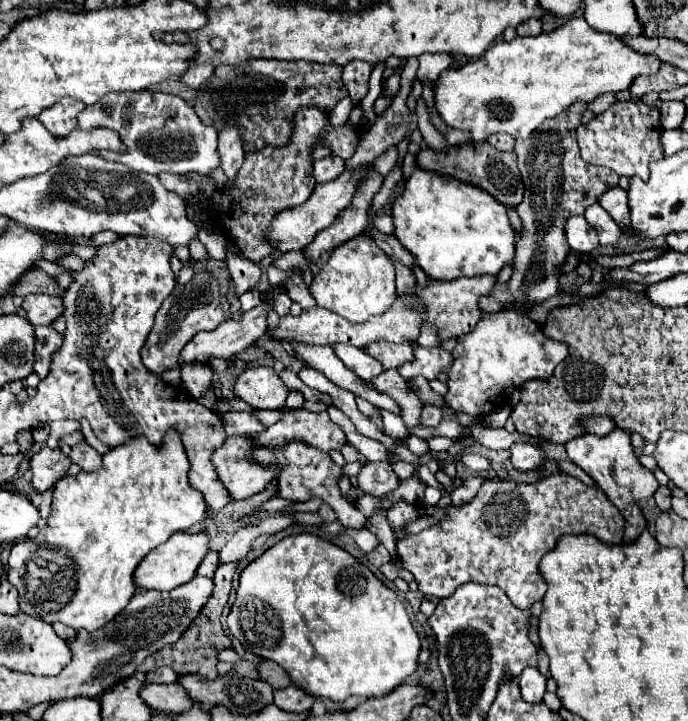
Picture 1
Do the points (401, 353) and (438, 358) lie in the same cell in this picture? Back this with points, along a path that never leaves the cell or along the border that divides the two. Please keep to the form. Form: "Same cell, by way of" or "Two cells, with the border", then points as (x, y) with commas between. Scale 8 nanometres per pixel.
Two cells, with the border (398, 369), (399, 366), (402, 366), (404, 363), (410, 362), (414, 358), (413, 349), (411, 348), (411, 345), (409, 343)

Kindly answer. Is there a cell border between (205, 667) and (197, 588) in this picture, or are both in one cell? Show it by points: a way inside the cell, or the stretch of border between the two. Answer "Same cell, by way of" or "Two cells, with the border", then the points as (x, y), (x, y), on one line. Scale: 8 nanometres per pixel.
Two cells, with the border (175, 644), (177, 640), (186, 635), (189, 626), (204, 611), (205, 604), (208, 604), (208, 601), (212, 599), (214, 590), (212, 578)

